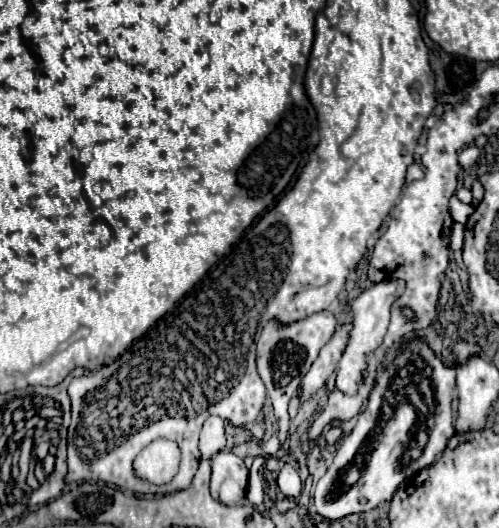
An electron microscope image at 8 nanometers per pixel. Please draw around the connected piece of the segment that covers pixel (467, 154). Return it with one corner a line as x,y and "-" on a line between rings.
468,146
466,150
462,150
460,152
460,166
462,168
468,168
468,166
472,166
476,160
478,160
478,156
480,156
480,150
476,148
476,146

